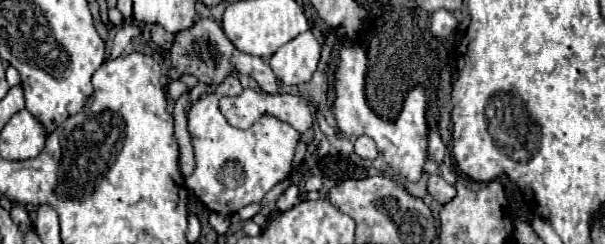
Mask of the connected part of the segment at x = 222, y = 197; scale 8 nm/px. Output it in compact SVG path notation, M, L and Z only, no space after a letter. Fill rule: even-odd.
M228 75L212 93L192 103L188 111L188 133L192 139L196 169L186 179L186 187L210 211L234 215L250 203L258 203L274 185L284 181L292 169L294 149L300 133L276 117L262 115L250 129L236 129L228 125L218 109L218 101L226 95L242 93L242 85L234 75Z

